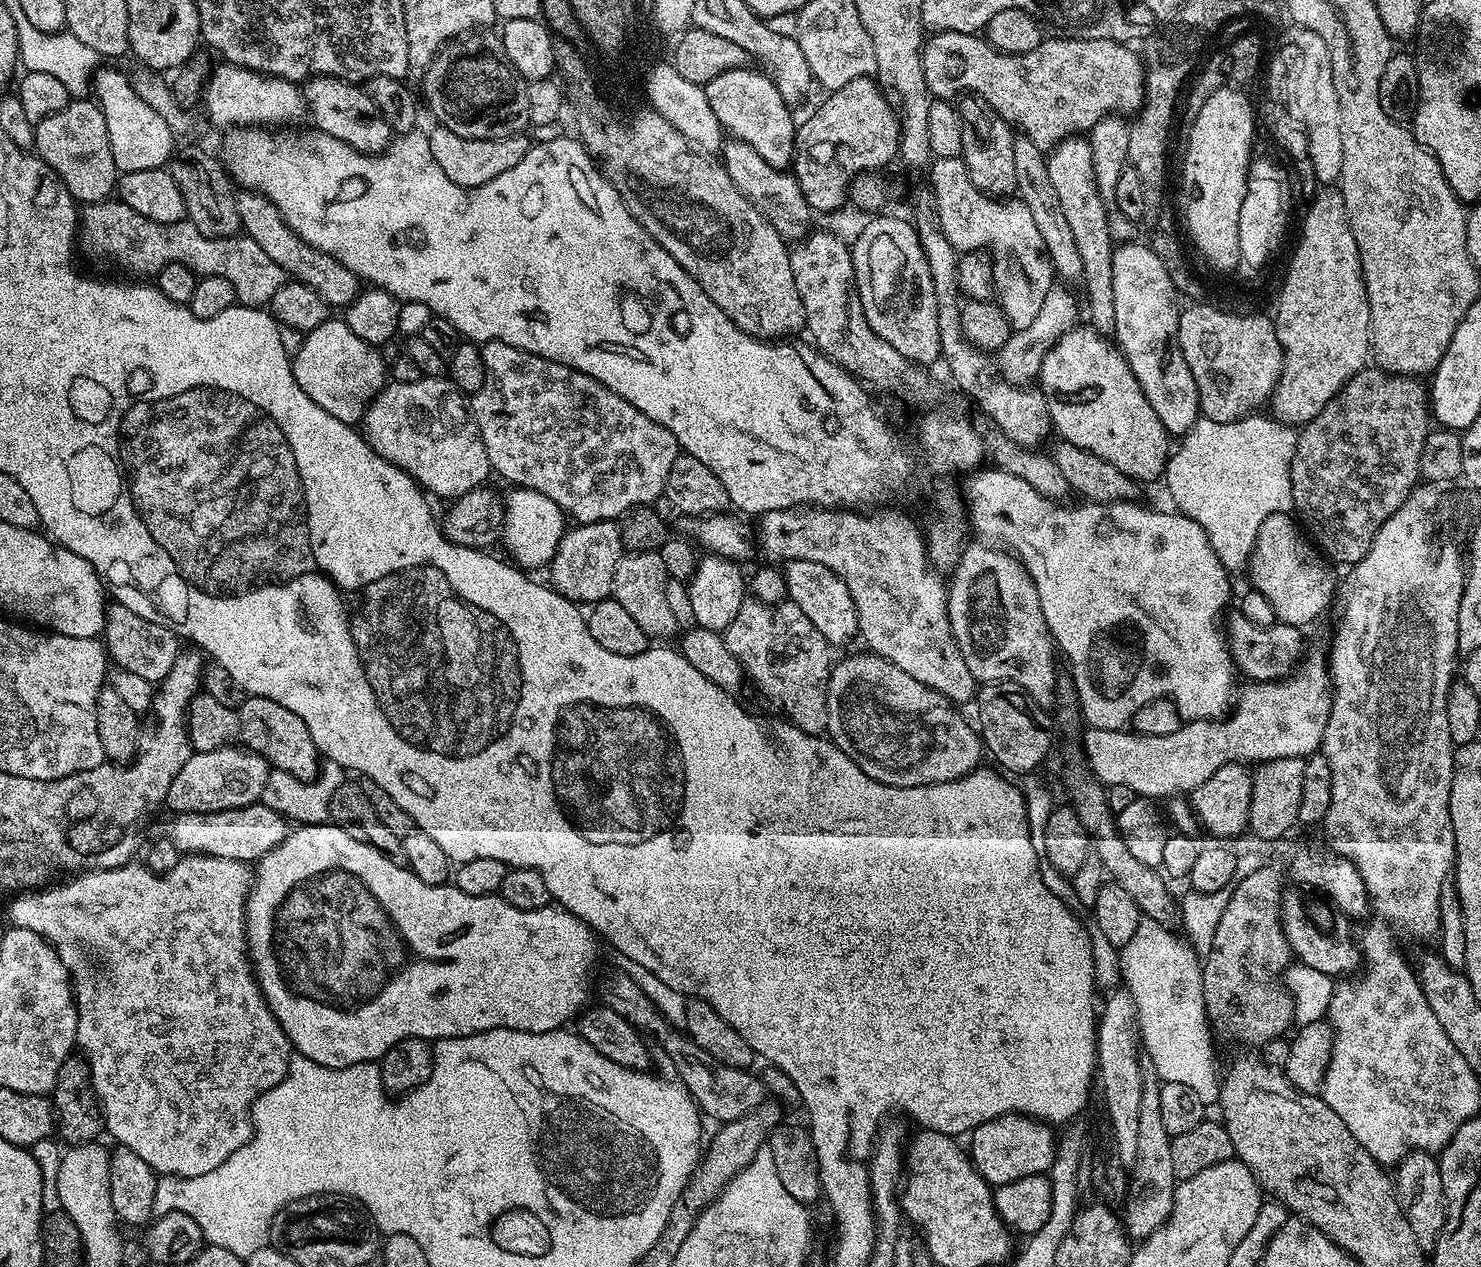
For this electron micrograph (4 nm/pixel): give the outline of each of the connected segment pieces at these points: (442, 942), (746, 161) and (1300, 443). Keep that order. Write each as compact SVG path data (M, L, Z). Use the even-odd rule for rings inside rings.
M331 822L300 824L289 831L288 836L270 854L258 861L254 868L252 888L244 904L244 932L248 936L248 958L260 983L264 1001L270 1006L276 1021L288 1035L288 1041L299 1055L310 1058L327 1068L345 1068L355 1064L378 1062L402 1038L422 1038L429 1042L489 1032L495 1028L509 1028L519 1032L549 1032L564 1028L567 1020L575 1021L585 1007L584 975L596 960L598 937L574 914L565 908L549 906L542 910L518 910L510 906L499 894L495 896L471 896L458 890L451 883L427 884L411 870L394 866L378 850L350 838Z
M735 138L723 141L722 163L738 186L738 190L746 194L748 201L768 219L774 230L778 230L783 240L799 242L808 235L808 223L811 222L812 216L814 217L814 212L808 207L806 198L791 171L770 166L770 162L766 162L766 158L762 158L762 154L754 150L754 146L746 146L746 142Z
M1365 366L1320 413L1299 429L1290 466L1292 506L1315 547L1333 565L1351 566L1366 558L1378 530L1400 509L1420 480L1422 445L1430 431L1426 388L1414 376L1398 376Z

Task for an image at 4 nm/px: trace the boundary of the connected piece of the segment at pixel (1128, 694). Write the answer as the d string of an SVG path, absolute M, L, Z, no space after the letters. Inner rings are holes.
M984 466L979 470L973 471L972 476L968 480L968 500L966 496L966 508L968 504L968 512L972 515L972 528L977 532L977 537L983 538L988 542L995 542L997 545L1003 546L1007 551L1011 552L1021 564L1024 565L1024 569L1028 572L1028 577L1036 583L1036 589L1038 590L1038 602L1042 606L1042 614L1044 615L1044 621L1046 626L1050 630L1055 647L1064 651L1064 656L1068 659L1068 664L1072 667L1072 673L1070 673L1070 679L1073 686L1076 687L1076 702L1080 709L1080 714L1083 723L1088 728L1101 728L1102 730L1114 730L1115 728L1123 729L1125 725L1131 721L1132 715L1136 713L1136 710L1142 707L1144 704L1150 704L1157 698L1170 698L1172 703L1176 705L1176 715L1181 721L1187 722L1189 720L1218 720L1221 719L1233 707L1234 704L1234 689L1237 687L1236 676L1238 677L1238 669L1235 664L1232 663L1232 653L1228 650L1228 638L1226 635L1225 625L1222 623L1222 617L1225 615L1226 609L1229 607L1228 595L1232 592L1232 584L1230 581L1230 574L1222 566L1222 562L1218 562L1218 554L1214 554L1214 546L1210 546L1210 538L1206 538L1206 530L1202 530L1202 526L1198 526L1198 522L1194 522L1190 518L1181 516L1179 512L1173 510L1170 512L1158 512L1151 506L1145 506L1143 508L1140 502L1133 502L1130 500L1115 500L1109 504L1094 504L1091 502L1076 502L1080 504L1066 504L1067 502L1061 502L1059 499L1052 499L1050 497L1043 496L1034 490L1034 487L1030 486L1030 483L1023 481L1022 478L1018 478L1015 474L1008 474L1005 470L998 469L995 466Z

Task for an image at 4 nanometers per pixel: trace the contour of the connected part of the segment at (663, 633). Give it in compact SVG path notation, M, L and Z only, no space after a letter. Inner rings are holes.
M629 551L621 555L618 566L614 570L612 596L634 617L634 622L642 626L642 630L652 642L671 641L668 639L672 635L675 637L678 632L674 613L666 602L666 582L669 578L659 551Z

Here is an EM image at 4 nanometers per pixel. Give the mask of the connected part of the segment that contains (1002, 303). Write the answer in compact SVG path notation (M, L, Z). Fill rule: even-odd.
M960 156L933 159L931 168L930 192L934 197L934 211L942 234L946 234L950 246L954 246L957 253L977 252L980 249L987 249L991 253L995 265L995 295L998 297L1000 309L1006 314L1013 329L1025 328L1030 322L1034 322L1034 318L1038 318L1038 310L1042 310L1042 302L1049 289L1054 286L1052 259L1048 257L1042 242L1042 233L1038 231L1030 210L1026 210L1026 206L1018 198L993 198L978 186L974 186L968 168Z

